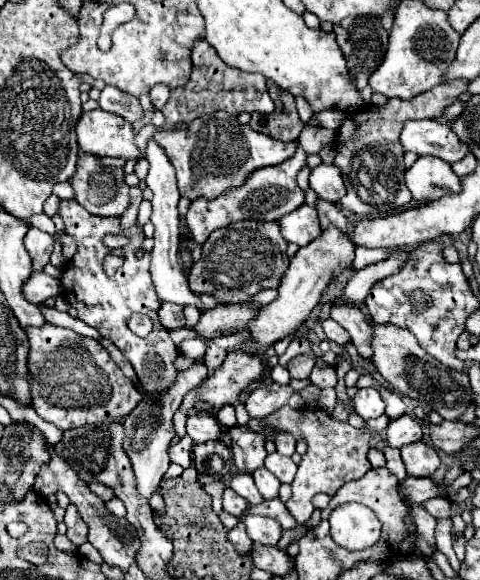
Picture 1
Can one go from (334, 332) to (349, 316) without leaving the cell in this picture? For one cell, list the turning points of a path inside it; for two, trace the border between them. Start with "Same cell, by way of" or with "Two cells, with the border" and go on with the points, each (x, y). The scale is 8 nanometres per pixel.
Two cells, with the border (331, 318), (334, 321), (336, 321), (337, 324), (342, 325), (342, 327), (349, 333), (351, 341)

